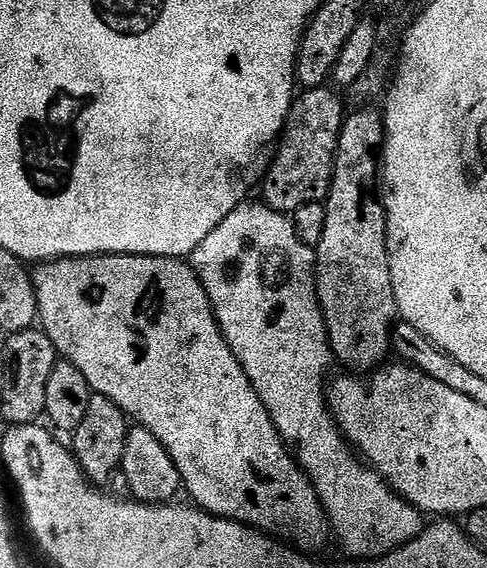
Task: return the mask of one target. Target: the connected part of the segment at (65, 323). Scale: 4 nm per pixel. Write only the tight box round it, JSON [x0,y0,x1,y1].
[31,255,327,545]

